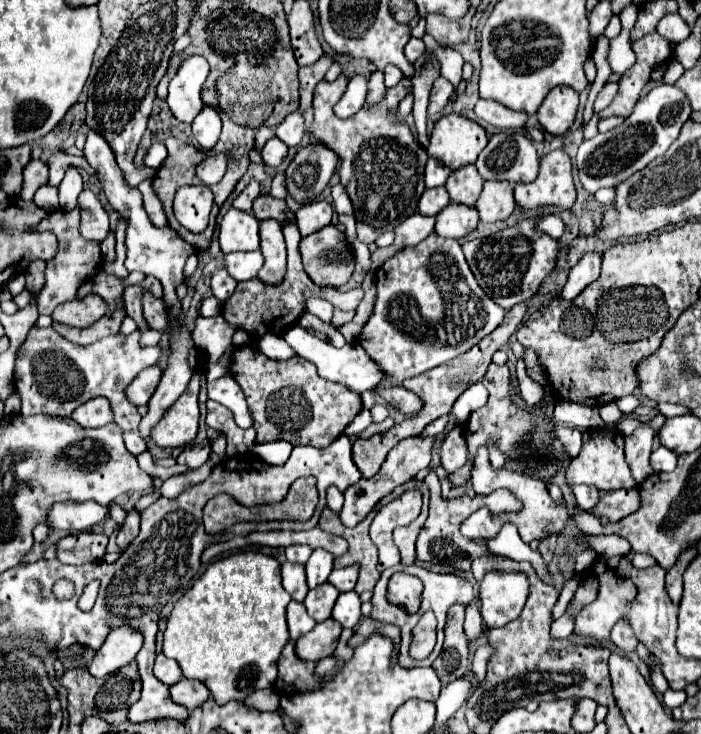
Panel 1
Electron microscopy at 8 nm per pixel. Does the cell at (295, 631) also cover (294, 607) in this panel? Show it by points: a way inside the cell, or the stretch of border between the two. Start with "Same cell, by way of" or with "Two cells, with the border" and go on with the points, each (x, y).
Same cell, by way of (293, 619)

